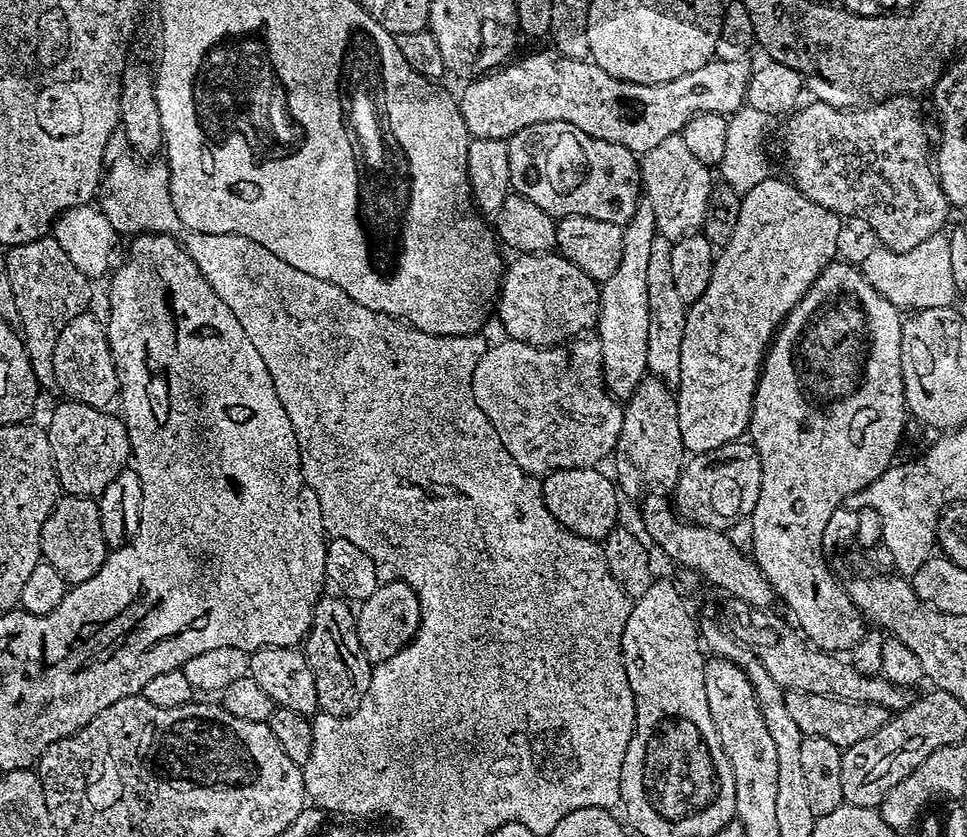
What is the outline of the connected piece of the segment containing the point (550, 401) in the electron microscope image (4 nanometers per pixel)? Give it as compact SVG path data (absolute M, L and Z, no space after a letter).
M504 338L501 339L501 344L493 343L485 350L482 358L478 358L478 366L474 366L474 378L472 379L474 402L478 402L482 414L486 414L486 418L490 418L494 430L498 430L498 438L502 438L502 446L506 446L506 450L510 450L514 462L518 462L518 466L522 466L522 470L530 476L540 478L559 468L587 468L589 466L596 466L601 463L599 460L604 460L607 456L609 459L615 453L618 434L622 430L622 422L624 421L624 404L617 400L605 385L604 363L602 362L602 354L600 353L599 339L584 339L568 338L563 342L557 342L551 346L541 346L539 344L527 344L521 340Z

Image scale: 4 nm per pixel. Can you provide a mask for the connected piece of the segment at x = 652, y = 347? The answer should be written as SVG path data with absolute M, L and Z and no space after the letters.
M657 235L654 246L650 246L650 259L646 273L646 294L650 294L650 338L646 350L648 372L659 377L669 386L680 383L680 363L682 362L682 338L688 317L686 306L674 286L674 273L670 256L673 241Z

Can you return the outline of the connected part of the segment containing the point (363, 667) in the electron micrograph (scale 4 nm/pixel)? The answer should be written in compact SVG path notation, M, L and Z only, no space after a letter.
M321 595L314 610L312 625L302 645L302 651L310 670L314 674L314 687L318 690L318 709L331 716L352 716L354 710L363 704L366 690L370 690L370 678L372 677L373 665L364 656L362 646L358 642L358 630L356 629L356 612L349 601L339 595Z

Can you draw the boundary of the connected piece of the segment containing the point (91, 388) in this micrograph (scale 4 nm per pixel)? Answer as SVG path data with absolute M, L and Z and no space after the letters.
M87 312L71 319L60 332L52 351L54 362L53 379L62 384L69 399L82 402L86 406L107 409L119 395L120 378L112 350L109 347L107 329L100 321Z

